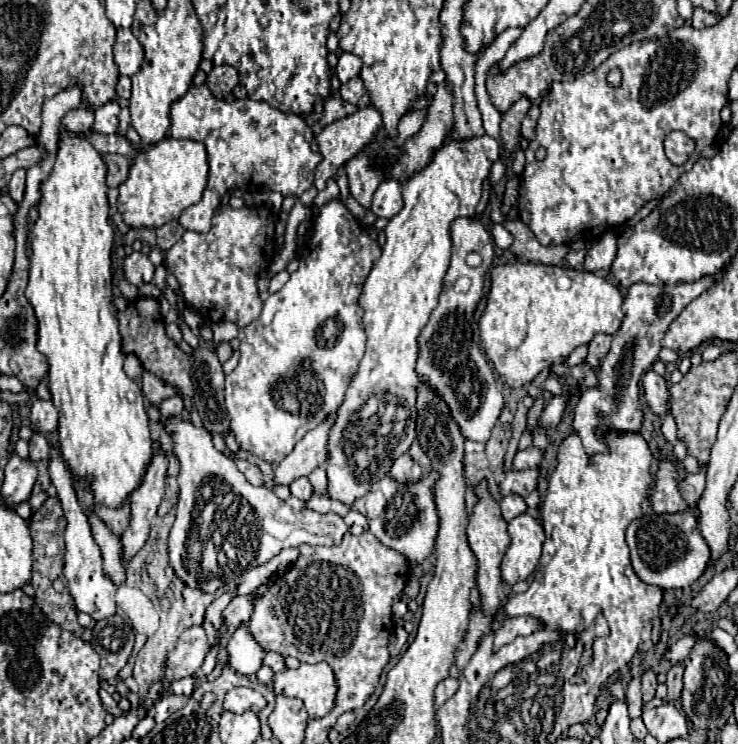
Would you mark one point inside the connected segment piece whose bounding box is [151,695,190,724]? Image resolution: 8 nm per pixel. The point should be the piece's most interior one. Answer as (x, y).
(166, 707)

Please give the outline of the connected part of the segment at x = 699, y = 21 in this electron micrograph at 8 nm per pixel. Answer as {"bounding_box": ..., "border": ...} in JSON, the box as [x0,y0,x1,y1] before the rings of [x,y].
{"bounding_box":[693,8,717,30],"border":[[[695,8],[693,12],[693,28],[701,30],[701,28],[707,28],[707,26],[713,26],[717,22],[717,16],[711,14],[711,12],[705,12],[703,8]]]}

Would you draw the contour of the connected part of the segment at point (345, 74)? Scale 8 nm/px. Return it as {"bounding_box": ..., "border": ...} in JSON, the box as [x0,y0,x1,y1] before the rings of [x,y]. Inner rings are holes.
{"bounding_box":[335,52,363,82],"border":[[[345,52],[345,54],[339,56],[339,62],[337,62],[335,70],[337,70],[337,76],[339,76],[341,82],[349,82],[351,78],[359,76],[361,66],[363,66],[363,62],[359,60],[359,56]]]}

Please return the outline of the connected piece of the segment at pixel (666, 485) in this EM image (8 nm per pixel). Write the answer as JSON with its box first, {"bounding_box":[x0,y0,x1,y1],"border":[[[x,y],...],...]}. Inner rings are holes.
{"bounding_box":[651,460,687,514],"border":[[[661,460],[657,468],[655,492],[651,496],[651,504],[657,514],[663,514],[663,512],[675,514],[675,512],[687,510],[687,502],[679,494],[679,480],[675,476],[677,476],[675,464],[671,460]]]}

